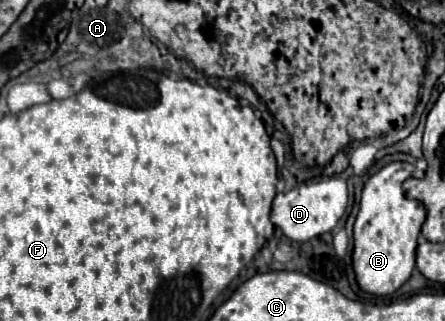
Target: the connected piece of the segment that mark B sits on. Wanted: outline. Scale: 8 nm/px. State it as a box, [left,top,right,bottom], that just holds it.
[352,161,424,295]

